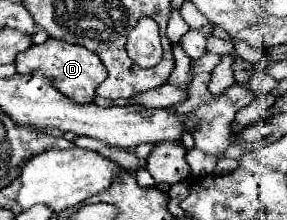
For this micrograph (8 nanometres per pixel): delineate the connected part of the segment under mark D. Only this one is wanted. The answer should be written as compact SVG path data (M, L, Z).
M48 39L42 45L32 45L30 49L18 53L16 57L16 71L26 75L32 73L34 69L42 69L46 77L52 79L52 85L66 97L70 97L76 103L90 103L96 95L98 85L106 79L106 67L94 55L92 51L80 47L80 45L70 45L58 39Z

